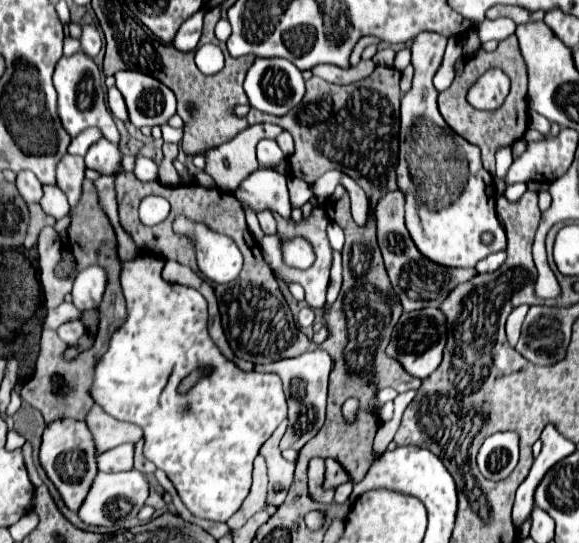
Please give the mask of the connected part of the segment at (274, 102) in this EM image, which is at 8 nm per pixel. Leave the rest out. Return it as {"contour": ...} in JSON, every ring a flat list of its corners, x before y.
{"contour":[[256,58,254,64,250,66,246,80,244,80,244,90,248,94,250,106,266,112,266,114,274,114,274,116,284,116,288,114,292,108,296,108,306,92,304,80,302,80,302,72,284,58]]}

